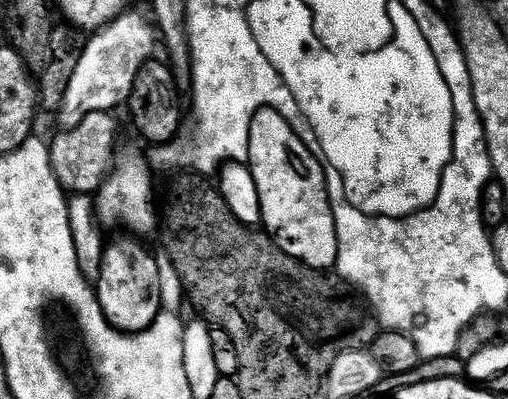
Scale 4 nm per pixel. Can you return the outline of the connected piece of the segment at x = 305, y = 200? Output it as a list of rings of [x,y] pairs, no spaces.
[[[254,109],[251,114],[252,139],[248,158],[252,189],[261,202],[262,216],[268,217],[269,226],[277,231],[277,237],[288,251],[308,258],[308,263],[315,264],[315,268],[324,268],[335,242],[335,222],[330,217],[326,171],[312,149],[304,150],[293,139],[295,130],[287,119],[275,109],[264,109]]]

